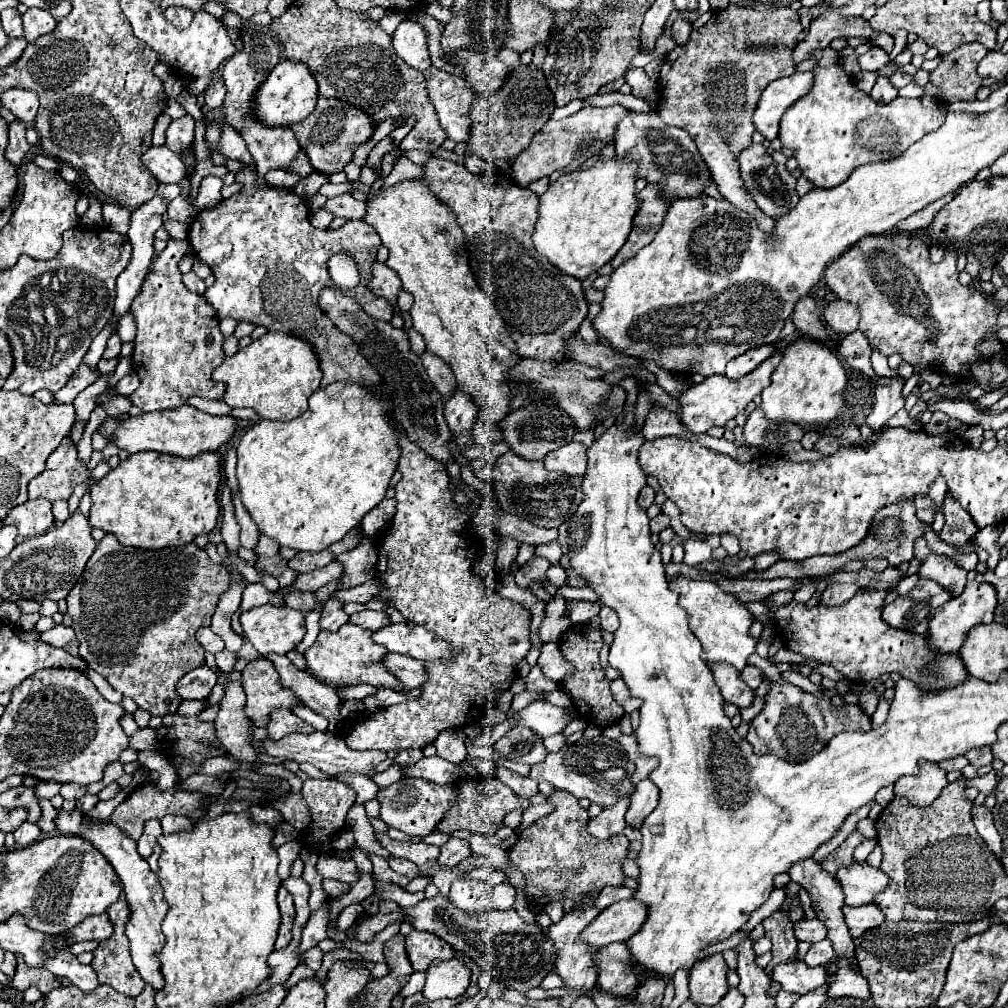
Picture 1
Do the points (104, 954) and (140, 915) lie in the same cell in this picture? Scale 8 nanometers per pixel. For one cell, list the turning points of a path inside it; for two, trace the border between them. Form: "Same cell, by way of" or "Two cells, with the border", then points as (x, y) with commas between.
Two cells, with the border (123, 893), (129, 908), (126, 934), (130, 943), (132, 962), (146, 984)

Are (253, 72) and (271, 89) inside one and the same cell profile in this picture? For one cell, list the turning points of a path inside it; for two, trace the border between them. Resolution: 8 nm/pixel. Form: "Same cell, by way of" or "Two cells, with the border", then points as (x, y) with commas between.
Two cells, with the border (283, 57), (282, 61), (271, 71), (267, 80), (264, 80), (263, 85), (257, 91), (255, 103), (256, 114), (265, 125), (280, 128), (289, 127)

